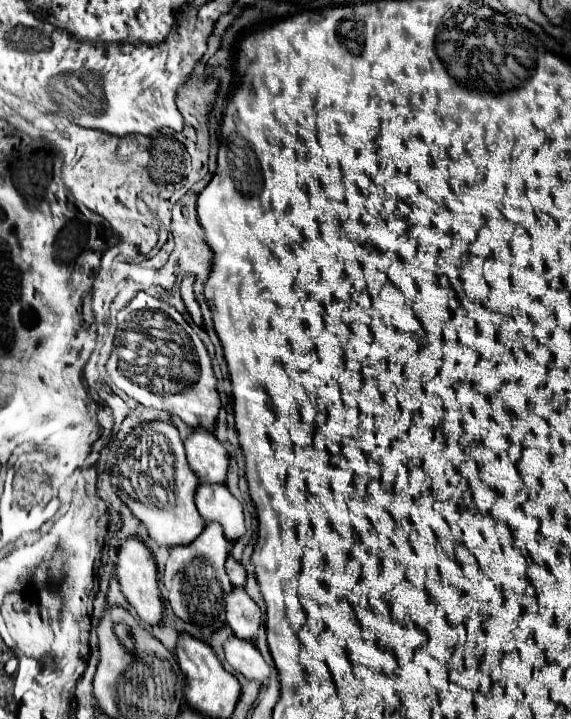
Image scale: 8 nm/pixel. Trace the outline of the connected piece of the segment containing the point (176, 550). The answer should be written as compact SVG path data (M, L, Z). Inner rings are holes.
M207 523L203 533L193 543L185 547L171 547L163 583L169 591L167 601L181 621L209 627L213 631L225 625L225 595L233 589L225 573L225 559L229 557L229 549L231 543L225 539L219 523Z

